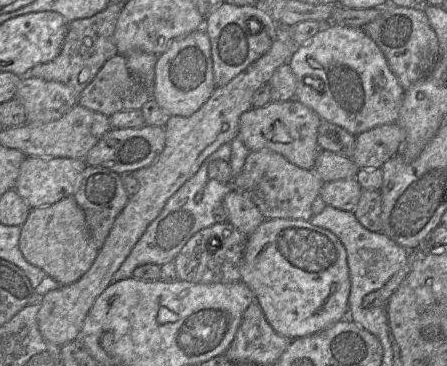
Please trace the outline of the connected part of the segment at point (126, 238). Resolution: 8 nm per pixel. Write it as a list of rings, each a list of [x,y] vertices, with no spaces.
[[[278,25],[276,38],[266,54],[251,63],[226,85],[215,87],[208,100],[191,116],[170,116],[164,127],[164,149],[152,165],[130,173],[138,181],[139,190],[128,199],[116,217],[92,266],[77,281],[61,285],[42,297],[37,323],[41,335],[47,341],[63,346],[79,337],[84,320],[95,300],[112,283],[114,273],[147,227],[160,214],[168,199],[197,173],[208,156],[238,136],[240,116],[253,108],[252,98],[255,91],[268,84],[275,70],[289,62],[297,47],[291,26]]]

